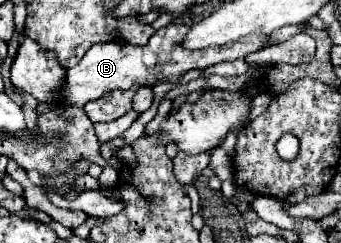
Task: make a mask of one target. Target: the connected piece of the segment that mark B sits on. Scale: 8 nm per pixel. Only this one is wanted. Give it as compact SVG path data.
M168 24L160 30L156 30L146 46L130 46L128 44L128 46L122 48L116 42L94 44L84 54L84 58L74 68L68 70L64 90L62 90L62 98L70 106L82 108L86 102L98 100L104 92L128 90L134 84L152 86L152 84L162 82L162 80L172 82L172 80L176 80L178 76L182 76L184 72L188 72L192 68L204 70L204 68L214 66L218 62L238 60L238 58L244 58L252 52L258 52L260 48L270 44L270 36L254 34L254 36L240 38L238 42L230 42L228 46L214 46L214 48L206 48L206 50L186 50L186 48L182 48L182 40L184 40L188 30L190 30L190 26L186 26L186 24Z

